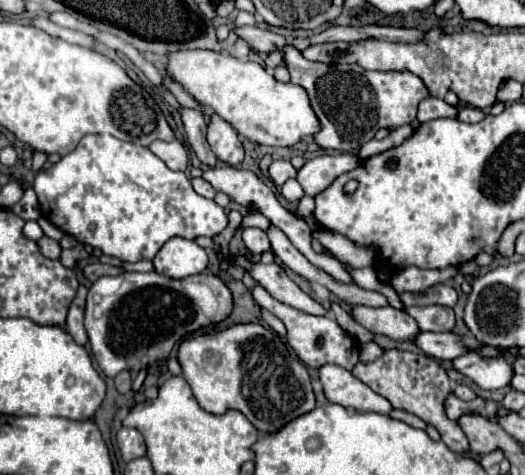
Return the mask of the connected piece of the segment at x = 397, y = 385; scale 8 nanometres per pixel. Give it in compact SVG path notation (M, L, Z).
M388 350L382 358L378 358L374 362L368 362L368 364L358 362L354 366L352 374L356 378L360 378L366 386L370 386L376 394L388 398L394 408L416 414L426 424L432 424L440 432L442 442L452 452L464 454L464 452L470 450L468 438L462 432L462 428L454 420L450 420L444 412L444 402L452 394L452 388L450 388L450 380L448 380L446 370L434 358L430 358L426 354L404 352L404 350Z

